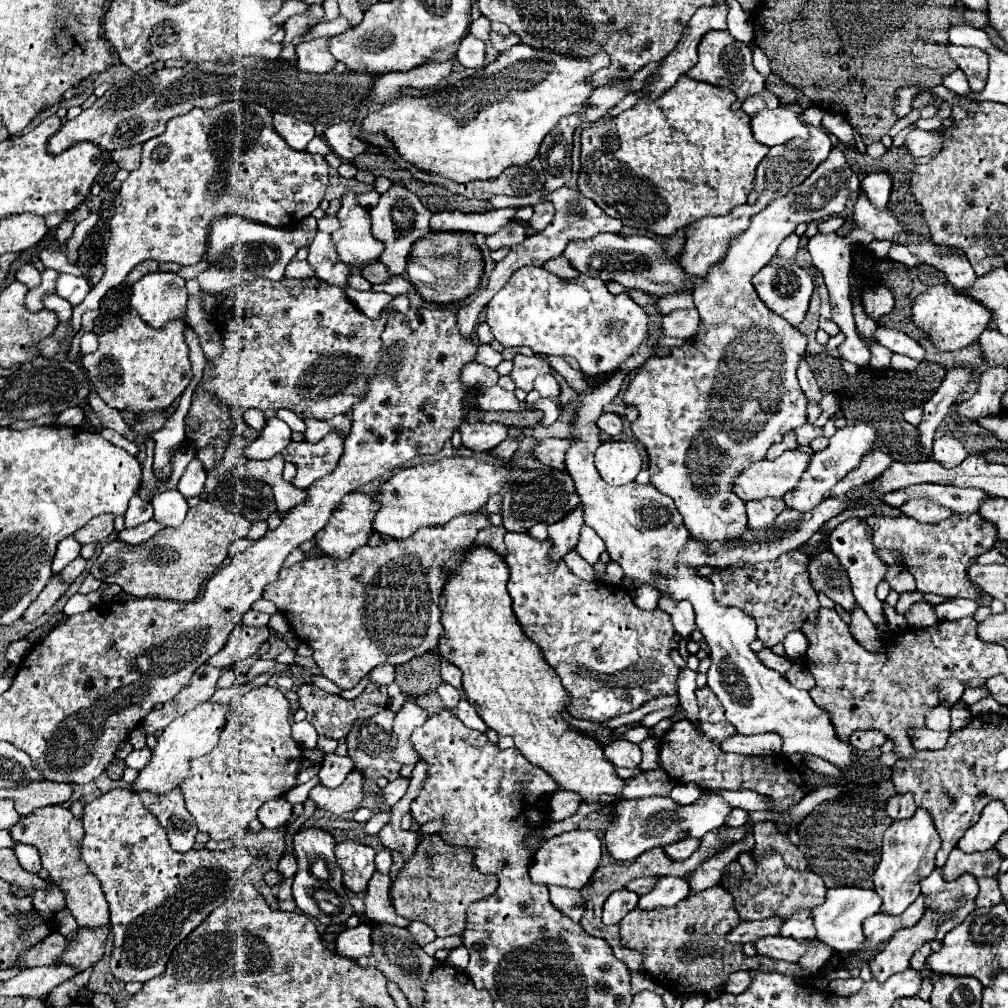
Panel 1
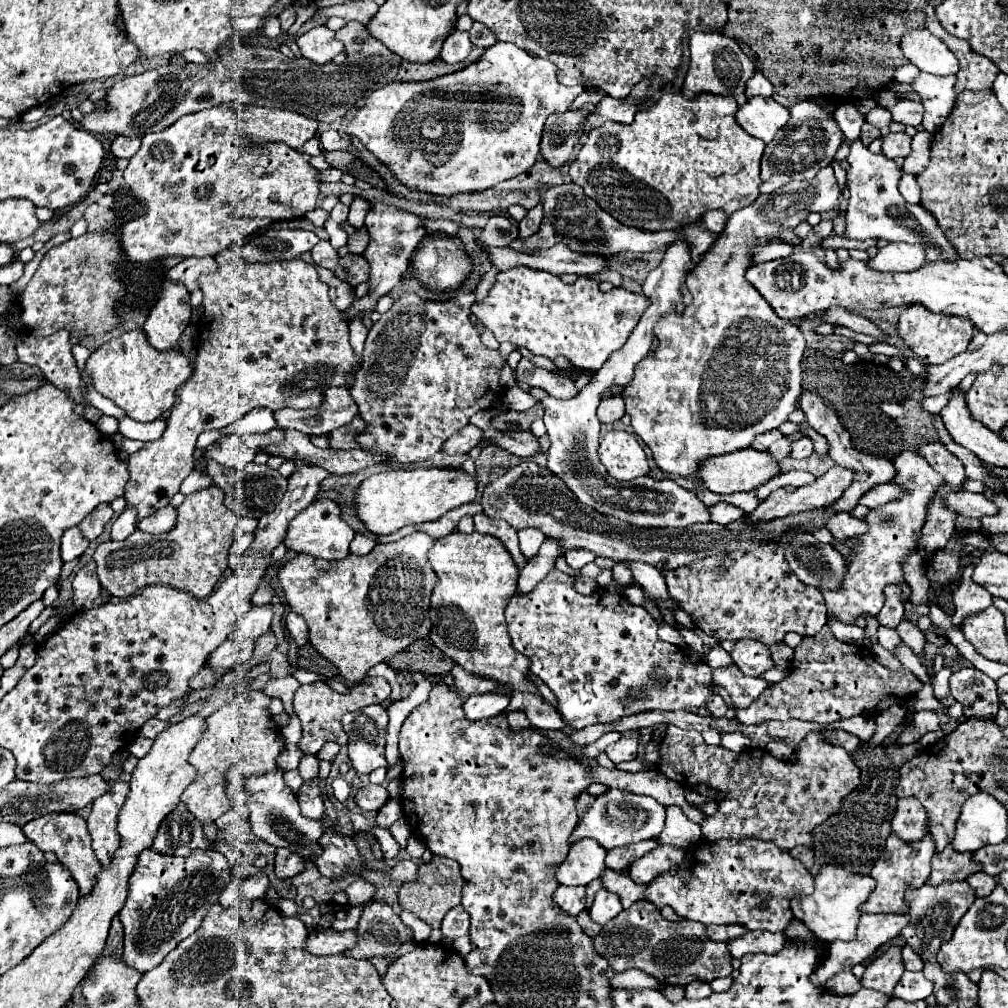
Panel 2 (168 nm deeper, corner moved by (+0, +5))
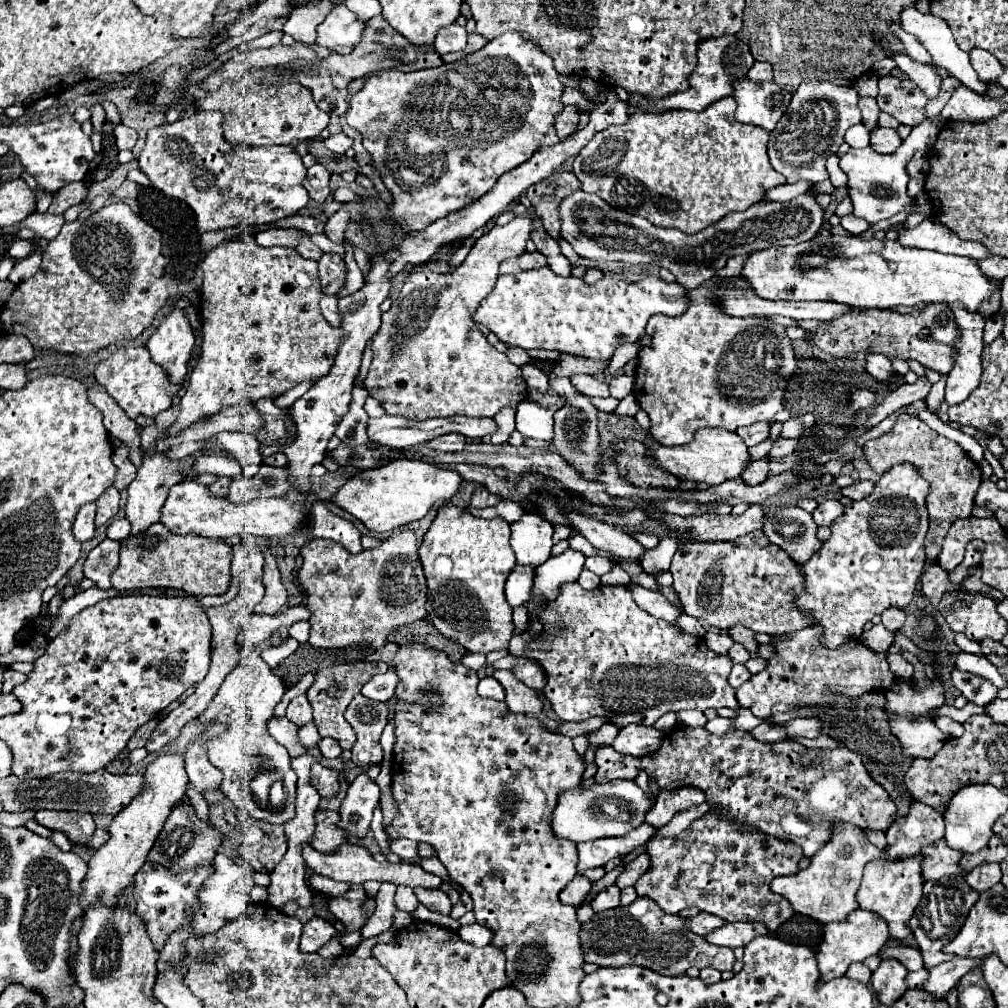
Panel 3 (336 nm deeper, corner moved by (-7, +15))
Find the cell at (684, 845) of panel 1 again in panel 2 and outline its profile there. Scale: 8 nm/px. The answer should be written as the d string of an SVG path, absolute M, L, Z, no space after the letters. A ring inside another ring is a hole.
M659 845L653 851L649 851L647 855L643 855L641 859L631 863L629 877L635 883L645 883L647 885L651 879L655 879L655 875L659 875L659 871L665 871L667 867L673 867L675 863L679 863L679 859L683 859L683 851L679 847Z

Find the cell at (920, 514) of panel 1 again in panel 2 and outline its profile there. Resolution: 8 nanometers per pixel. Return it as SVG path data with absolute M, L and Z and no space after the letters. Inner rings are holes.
M959 491L955 495L947 495L947 507L955 507L959 515L965 517L987 517L987 515L997 515L999 507L987 499L981 493L969 493L969 491Z

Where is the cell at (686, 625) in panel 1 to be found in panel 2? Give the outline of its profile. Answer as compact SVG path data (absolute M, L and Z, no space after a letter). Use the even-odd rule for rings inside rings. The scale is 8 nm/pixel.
M625 561L625 565L631 569L633 579L635 579L637 585L641 585L645 591L661 597L669 609L677 607L677 603L667 593L667 587L665 587L665 581L663 581L659 569L651 567L651 565L643 563L643 561Z

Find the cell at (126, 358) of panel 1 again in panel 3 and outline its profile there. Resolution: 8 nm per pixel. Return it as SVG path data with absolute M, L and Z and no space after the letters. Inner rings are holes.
M136 345L136 347L116 347L106 359L102 359L100 363L96 363L96 371L94 371L96 381L106 387L108 395L126 411L128 417L138 417L138 415L148 415L148 417L156 417L158 413L170 409L172 399L178 395L178 391L182 389L180 383L168 381L170 375L166 373L166 369L162 369L158 363L152 361L148 349L144 345Z

